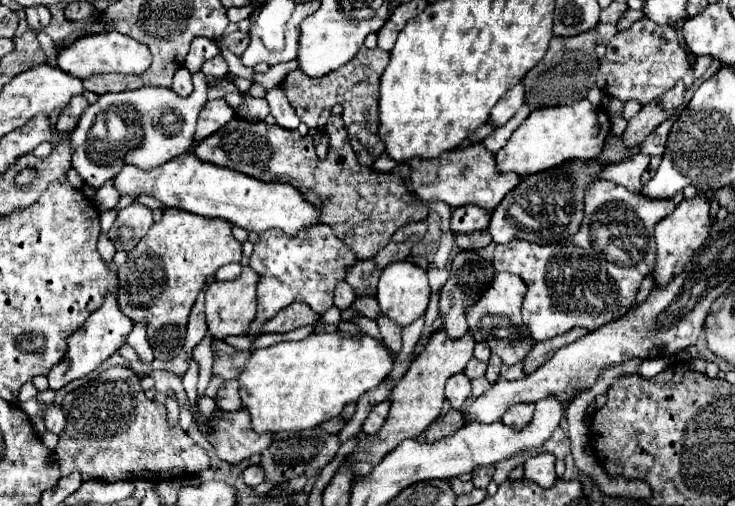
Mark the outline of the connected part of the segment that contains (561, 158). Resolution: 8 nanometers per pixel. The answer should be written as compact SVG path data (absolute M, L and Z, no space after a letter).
M578 100L570 106L548 106L534 110L508 138L506 146L494 154L498 172L514 172L520 178L554 168L570 158L596 158L610 132L610 118L602 106Z

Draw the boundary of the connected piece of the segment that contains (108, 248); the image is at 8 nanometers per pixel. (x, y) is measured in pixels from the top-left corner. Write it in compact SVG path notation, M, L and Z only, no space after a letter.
M102 233L99 237L98 252L102 256L102 259L109 264L113 260L113 255L116 253L113 242L107 237L106 234Z

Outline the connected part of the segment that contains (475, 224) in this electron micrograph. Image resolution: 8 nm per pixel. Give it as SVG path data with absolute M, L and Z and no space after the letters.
M476 206L454 208L450 230L454 234L470 234L476 230L486 230L490 224L490 218L492 214L486 208L476 208Z

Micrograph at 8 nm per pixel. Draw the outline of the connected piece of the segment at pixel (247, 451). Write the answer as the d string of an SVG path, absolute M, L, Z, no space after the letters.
M246 410L214 412L198 430L216 448L220 460L230 464L242 462L254 454L264 452L272 444L272 434L256 434Z

